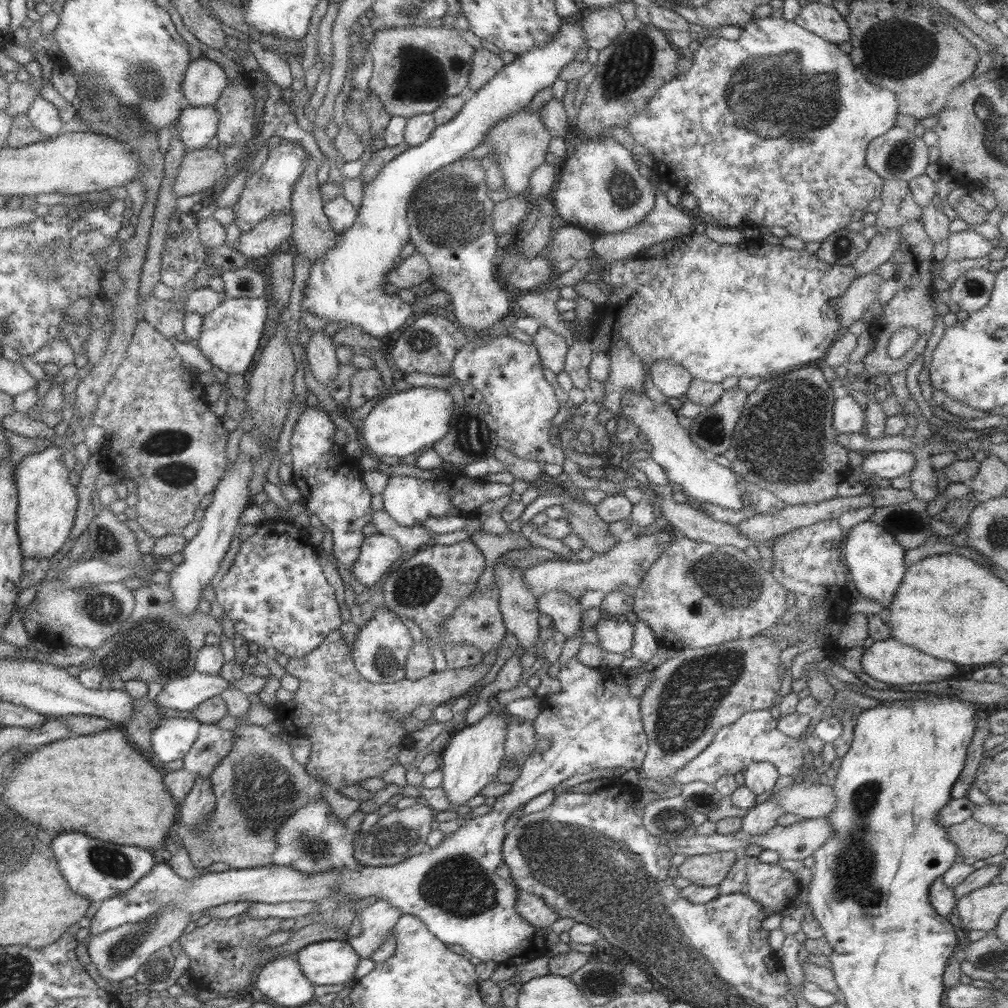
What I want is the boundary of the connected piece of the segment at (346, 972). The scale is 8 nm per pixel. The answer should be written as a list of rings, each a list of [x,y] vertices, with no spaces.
[[[341,939],[308,944],[295,956],[303,978],[314,986],[347,984],[354,979],[360,959],[349,943]]]

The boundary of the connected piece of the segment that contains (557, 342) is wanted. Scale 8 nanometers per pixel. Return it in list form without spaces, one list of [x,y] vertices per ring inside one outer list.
[[[538,325],[538,329],[532,335],[532,342],[536,346],[540,356],[540,364],[549,372],[558,374],[564,368],[567,347],[565,341],[548,326]]]

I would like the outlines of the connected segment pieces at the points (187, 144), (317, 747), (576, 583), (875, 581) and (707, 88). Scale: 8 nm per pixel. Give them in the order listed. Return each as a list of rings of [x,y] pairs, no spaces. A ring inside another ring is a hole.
[[[187,105],[176,118],[176,134],[183,143],[184,151],[199,150],[215,136],[220,119],[218,110],[211,106]]]
[[[337,628],[332,630],[322,641],[315,650],[311,650],[309,654],[305,654],[305,657],[299,658],[288,658],[288,661],[284,665],[285,673],[294,676],[298,680],[298,687],[296,691],[293,693],[293,699],[285,708],[279,708],[277,710],[277,714],[279,714],[279,718],[275,719],[274,722],[279,722],[281,726],[281,730],[283,731],[283,736],[289,738],[289,734],[293,734],[293,736],[305,736],[305,738],[309,739],[310,742],[310,753],[307,759],[307,762],[304,764],[305,772],[310,776],[315,778],[318,776],[321,778],[321,783],[330,786],[333,790],[338,791],[340,788],[344,786],[353,786],[362,784],[364,780],[367,780],[369,777],[381,777],[387,770],[389,770],[389,766],[395,766],[398,763],[397,753],[402,748],[409,748],[412,746],[412,737],[411,733],[405,731],[403,725],[401,725],[400,718],[404,716],[404,714],[410,714],[412,710],[415,710],[417,706],[423,705],[436,705],[439,703],[450,703],[452,700],[456,699],[459,696],[467,694],[470,687],[477,682],[477,680],[481,680],[485,673],[489,671],[489,666],[485,664],[475,664],[471,665],[470,667],[463,667],[460,669],[444,669],[443,671],[437,672],[434,671],[433,673],[423,677],[418,678],[417,680],[409,680],[403,677],[401,680],[395,682],[378,682],[372,683],[368,680],[365,680],[356,670],[354,664],[352,663],[350,648],[347,648],[347,643],[341,634],[341,631]]]
[[[655,535],[625,536],[608,551],[594,553],[586,563],[571,560],[548,560],[539,562],[533,568],[522,569],[522,577],[536,598],[545,591],[559,589],[579,599],[583,590],[600,590],[607,594],[613,590],[632,592],[641,582],[645,571],[657,560],[665,545],[660,545]]]
[[[870,520],[853,526],[845,533],[844,541],[845,545],[841,547],[841,552],[846,568],[849,569],[849,579],[854,582],[860,596],[883,606],[878,615],[881,619],[886,620],[887,610],[905,574],[907,565],[904,561],[904,554],[906,551],[901,548],[895,537],[889,534],[889,531]]]
[[[768,16],[768,18],[761,18],[761,20],[751,19],[740,29],[741,35],[738,40],[725,40],[725,38],[719,38],[715,35],[701,38],[699,46],[693,52],[690,68],[677,75],[673,80],[662,84],[656,90],[657,94],[650,98],[650,101],[639,112],[631,115],[628,120],[627,133],[632,136],[635,144],[644,146],[651,154],[654,163],[651,169],[656,178],[661,182],[667,182],[670,186],[680,188],[685,193],[693,194],[698,204],[698,216],[709,214],[713,217],[713,225],[721,228],[733,227],[739,230],[760,226],[781,226],[787,230],[789,235],[802,240],[804,243],[820,243],[832,232],[845,228],[851,222],[851,214],[855,210],[865,212],[869,202],[880,198],[884,180],[873,173],[865,164],[865,148],[867,148],[869,140],[885,134],[885,131],[895,124],[898,99],[893,92],[881,87],[877,88],[866,78],[863,78],[864,74],[851,64],[850,56],[841,51],[836,44],[819,38],[796,23]]]

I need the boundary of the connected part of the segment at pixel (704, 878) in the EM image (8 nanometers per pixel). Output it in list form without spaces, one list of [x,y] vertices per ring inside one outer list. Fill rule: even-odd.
[[[733,851],[689,856],[677,867],[677,874],[698,886],[716,886],[725,879],[737,856]]]

